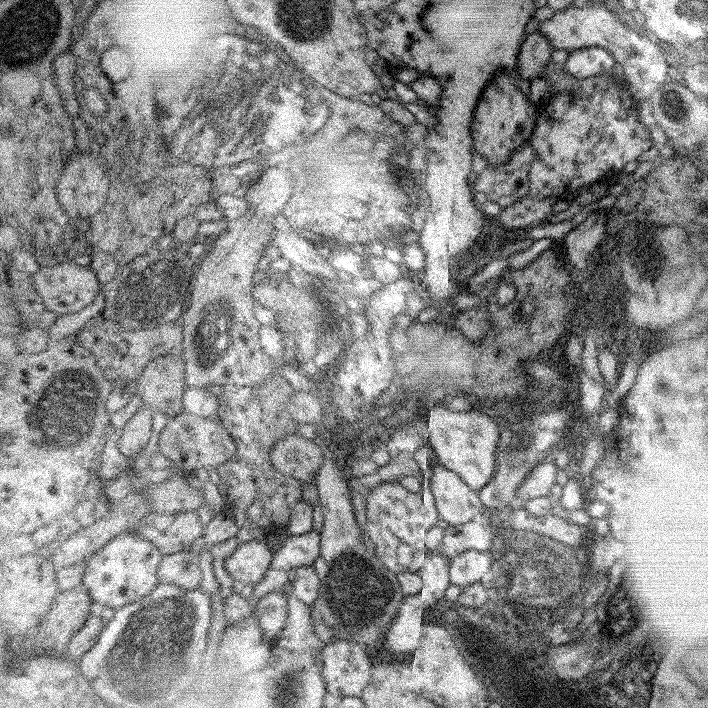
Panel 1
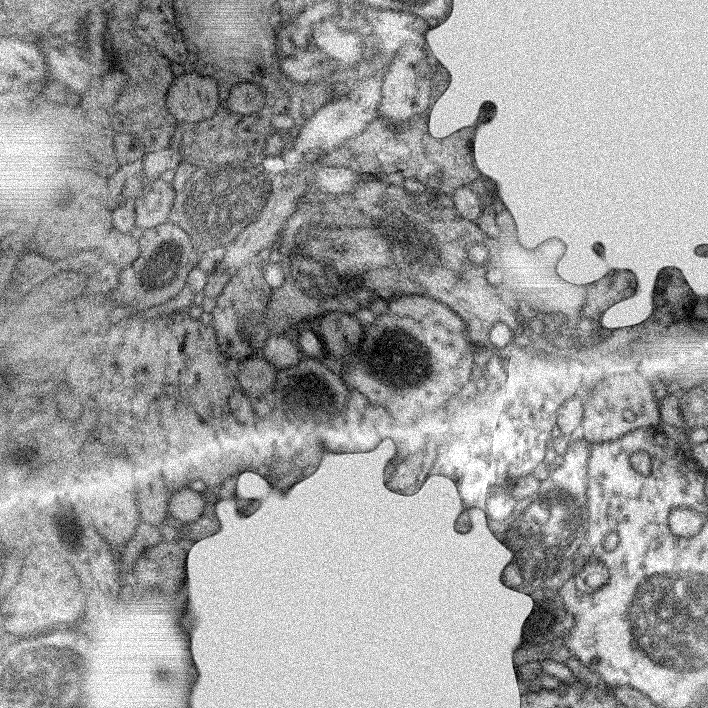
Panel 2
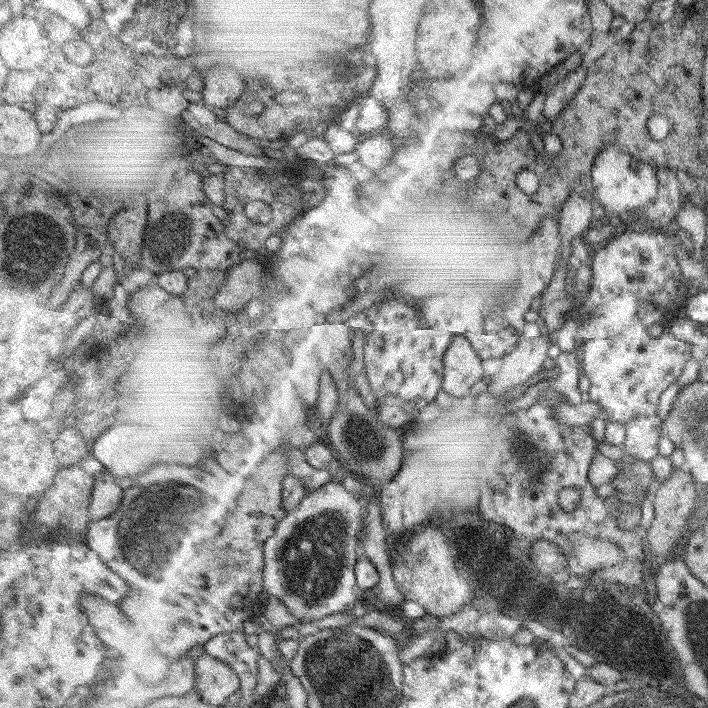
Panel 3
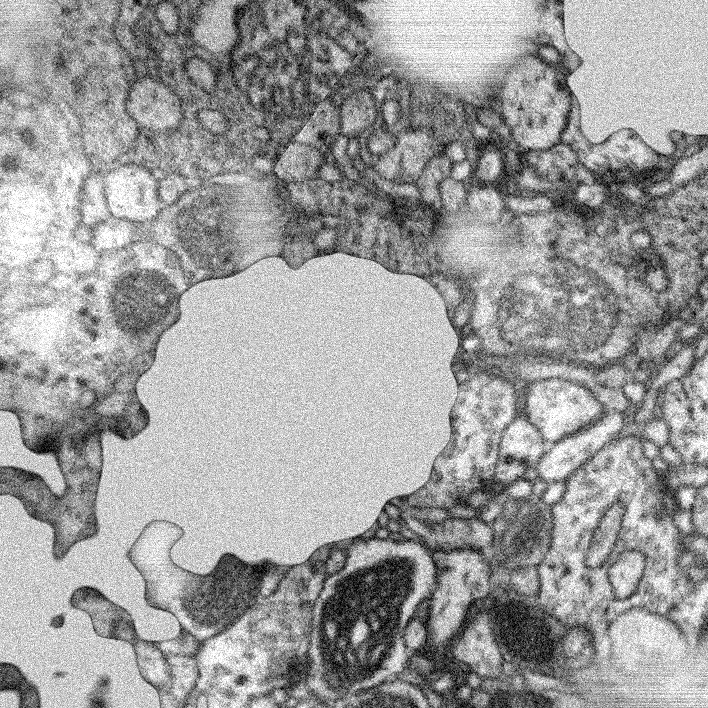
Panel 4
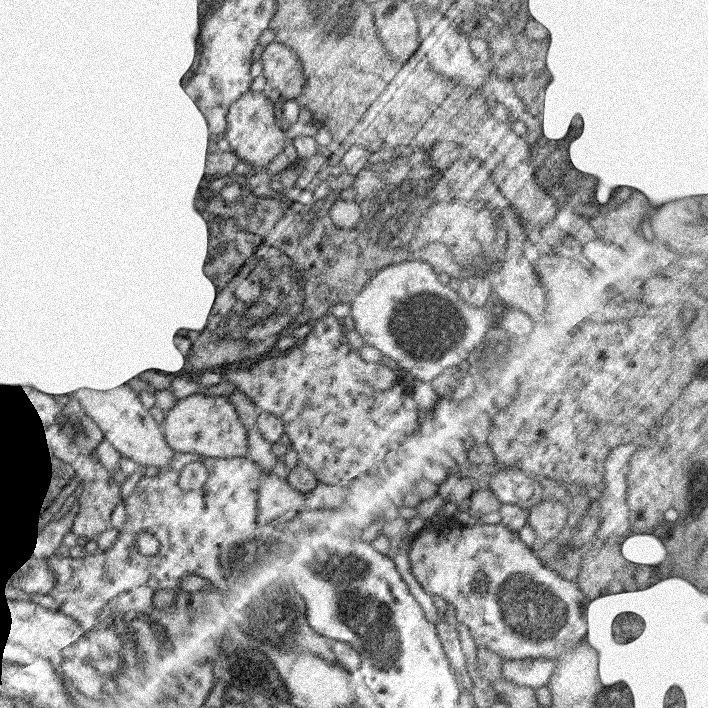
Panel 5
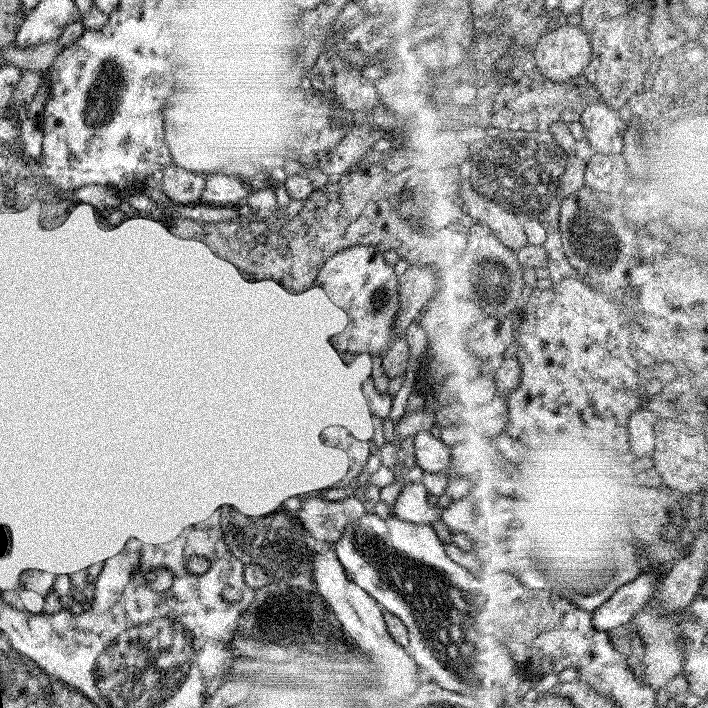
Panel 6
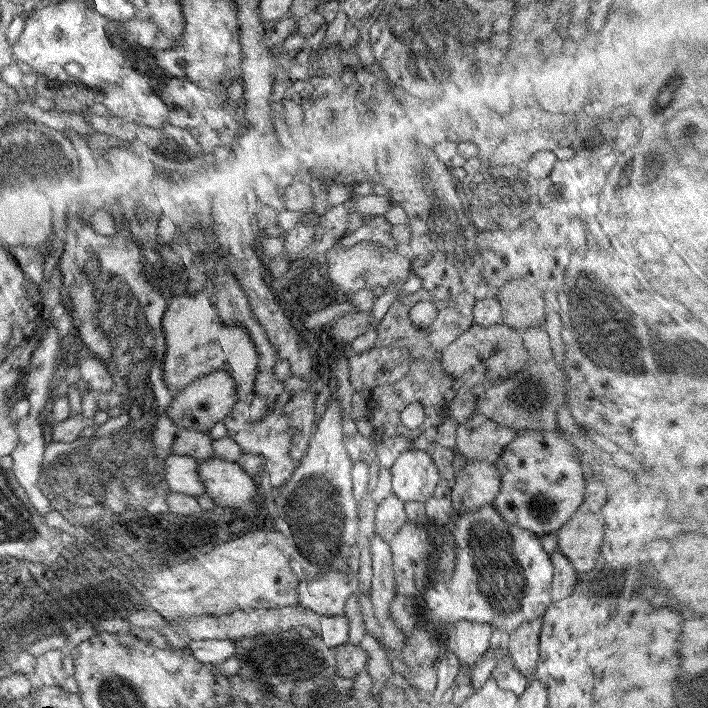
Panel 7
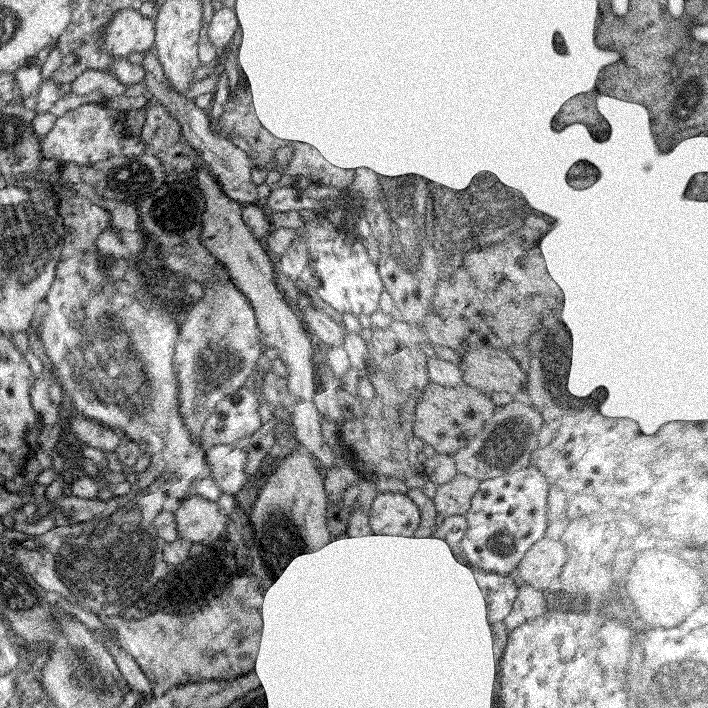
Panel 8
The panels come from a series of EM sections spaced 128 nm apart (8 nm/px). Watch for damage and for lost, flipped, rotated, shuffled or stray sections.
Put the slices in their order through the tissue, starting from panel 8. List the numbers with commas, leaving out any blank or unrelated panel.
8, 7, 1, 3, 4, 6, 2, 5

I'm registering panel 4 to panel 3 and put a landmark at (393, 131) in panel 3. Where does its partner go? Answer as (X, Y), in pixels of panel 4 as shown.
(495, 191)

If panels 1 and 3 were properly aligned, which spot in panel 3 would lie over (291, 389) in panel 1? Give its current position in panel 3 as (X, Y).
(253, 266)

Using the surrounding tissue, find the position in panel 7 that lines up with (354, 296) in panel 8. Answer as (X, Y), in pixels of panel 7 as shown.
(381, 280)

